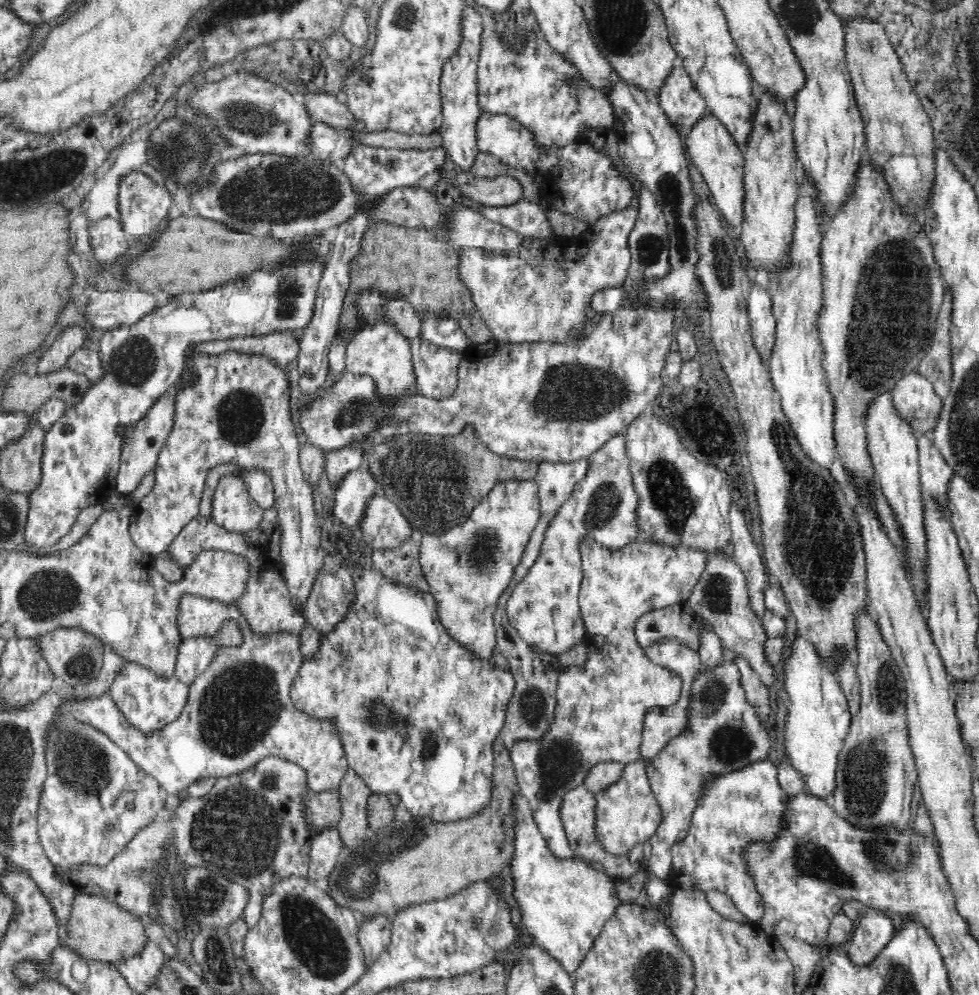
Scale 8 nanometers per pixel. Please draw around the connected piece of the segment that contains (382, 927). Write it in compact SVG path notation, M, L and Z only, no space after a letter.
M378 915L364 921L359 926L358 940L362 947L366 965L370 966L384 952L391 939L390 917Z

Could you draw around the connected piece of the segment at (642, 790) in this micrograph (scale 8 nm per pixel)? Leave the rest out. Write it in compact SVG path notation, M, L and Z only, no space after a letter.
M641 761L626 764L622 779L597 794L597 836L604 849L616 856L628 854L642 842L650 841L657 834L661 820L661 809L652 793L646 764Z

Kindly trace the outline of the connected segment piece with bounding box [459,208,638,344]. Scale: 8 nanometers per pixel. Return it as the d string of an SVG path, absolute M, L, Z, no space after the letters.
M625 208L609 217L601 218L593 229L588 228L578 238L555 237L553 241L538 242L524 238L524 248L516 252L498 252L472 247L461 247L461 277L473 295L489 333L497 342L522 344L532 342L564 343L574 340L571 335L584 328L588 321L585 309L592 296L604 288L619 288L624 283L631 265L630 232L638 222L638 210Z

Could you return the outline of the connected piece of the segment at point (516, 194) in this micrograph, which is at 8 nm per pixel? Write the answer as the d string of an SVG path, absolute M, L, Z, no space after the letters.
M509 176L473 179L460 178L455 192L490 208L514 206L522 201L522 185Z

